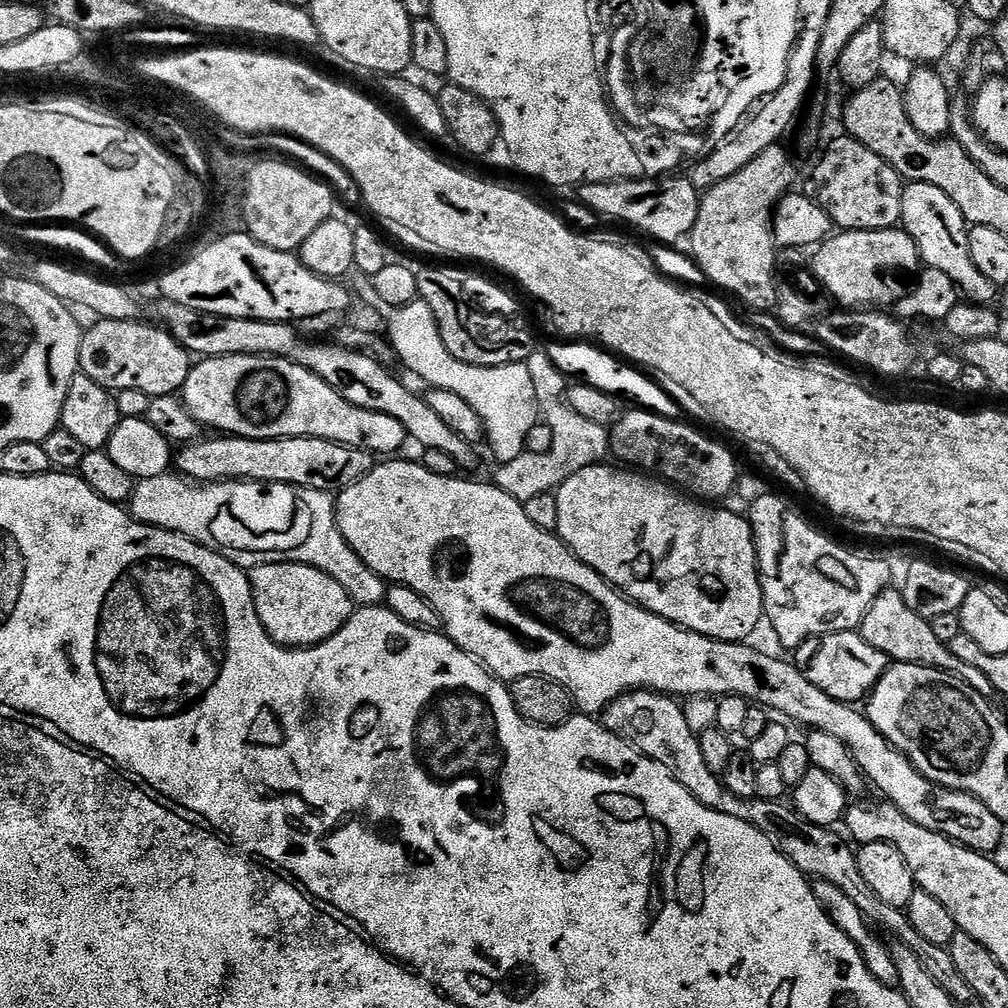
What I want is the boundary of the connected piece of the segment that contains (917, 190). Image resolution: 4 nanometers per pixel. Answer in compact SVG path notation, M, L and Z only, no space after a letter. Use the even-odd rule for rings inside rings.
M926 182L905 183L900 224L904 231L910 234L910 238L914 238L914 246L918 246L921 261L927 267L946 274L950 282L956 284L959 295L967 303L987 306L997 303L996 285L982 278L982 274L978 274L978 266L974 266L970 258L968 221L965 220L962 210L958 210L958 206L950 202L950 197L938 190L938 186L926 186Z

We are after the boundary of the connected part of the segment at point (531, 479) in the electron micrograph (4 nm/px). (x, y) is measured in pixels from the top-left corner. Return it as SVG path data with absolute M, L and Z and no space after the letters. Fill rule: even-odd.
M534 350L526 363L530 370L530 378L534 378L534 394L538 394L543 419L552 431L552 449L546 454L519 456L514 458L514 462L506 462L495 469L496 487L521 502L534 498L537 494L555 492L566 482L566 478L570 478L586 466L601 463L610 452L609 429L603 424L590 422L590 418L582 418L582 414L575 412L564 401L566 377L552 364L547 351Z

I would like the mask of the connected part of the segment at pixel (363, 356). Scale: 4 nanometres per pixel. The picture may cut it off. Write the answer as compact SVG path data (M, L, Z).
M163 298L157 299L155 319L171 334L183 348L196 358L207 358L210 356L277 356L283 360L294 362L310 374L322 378L326 386L338 390L350 406L358 406L362 410L374 410L374 414L390 414L390 418L398 418L402 422L402 430L409 441L421 444L424 450L442 450L442 454L450 454L454 458L457 469L472 468L476 464L476 448L468 444L442 418L438 418L438 413L428 405L427 399L423 395L415 396L394 373L388 368L383 368L378 361L364 350L354 348L344 348L339 342L332 344L311 344L308 340L303 340L295 332L293 325L279 320L247 320L246 318L230 318L229 316L215 316L206 314L202 310L190 310L190 306L178 306L178 302L170 302Z

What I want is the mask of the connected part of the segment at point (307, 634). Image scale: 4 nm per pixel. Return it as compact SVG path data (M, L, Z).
M258 564L247 571L255 613L268 637L285 648L310 648L330 639L351 618L356 605L340 582L309 564Z

